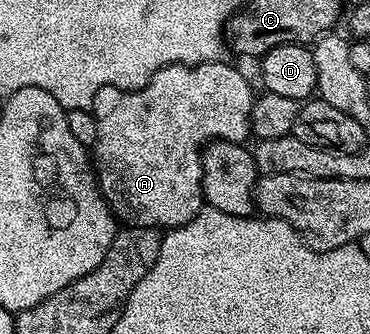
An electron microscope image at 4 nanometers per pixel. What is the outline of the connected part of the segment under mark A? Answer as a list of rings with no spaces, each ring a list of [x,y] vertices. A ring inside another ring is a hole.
[[[224,62],[160,67],[147,85],[135,91],[123,91],[121,87],[98,89],[90,108],[98,121],[98,141],[94,148],[96,182],[108,208],[121,224],[171,229],[189,223],[206,206],[202,193],[204,148],[218,139],[243,144],[244,138],[253,134],[254,90],[238,68]]]

